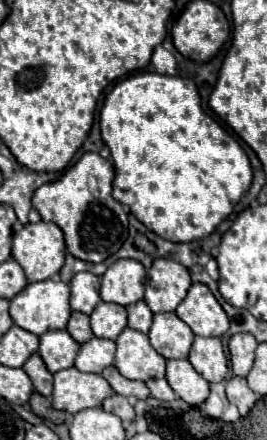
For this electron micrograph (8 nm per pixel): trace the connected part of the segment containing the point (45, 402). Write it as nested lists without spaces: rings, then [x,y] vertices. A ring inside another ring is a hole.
[[[35,392],[35,394],[31,396],[29,404],[31,404],[31,410],[33,410],[37,416],[41,416],[41,418],[45,418],[45,420],[51,420],[51,422],[55,422],[55,424],[63,422],[63,412],[53,410],[49,398],[45,398],[45,396],[41,396],[41,394]]]

